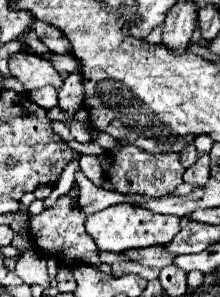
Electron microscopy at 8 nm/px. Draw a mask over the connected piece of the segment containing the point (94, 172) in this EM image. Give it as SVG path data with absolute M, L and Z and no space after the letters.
M82 155L79 160L79 166L84 174L98 187L110 190L113 188L111 183L107 183L104 178L103 169L100 165L99 158L93 155Z

